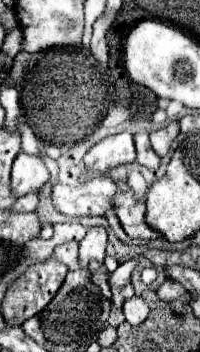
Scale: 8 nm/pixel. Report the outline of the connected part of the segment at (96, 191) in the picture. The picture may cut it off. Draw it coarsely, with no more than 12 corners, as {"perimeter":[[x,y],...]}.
{"perimeter":[[84,178],[56,184],[52,202],[66,216],[104,216],[116,182]]}

